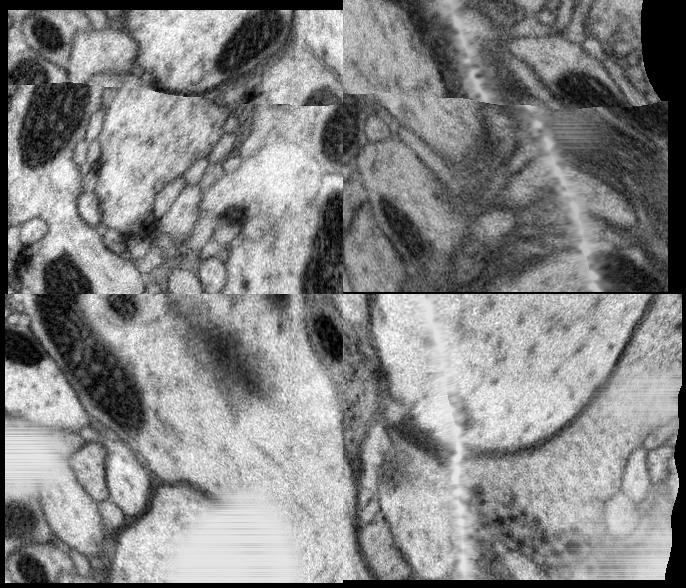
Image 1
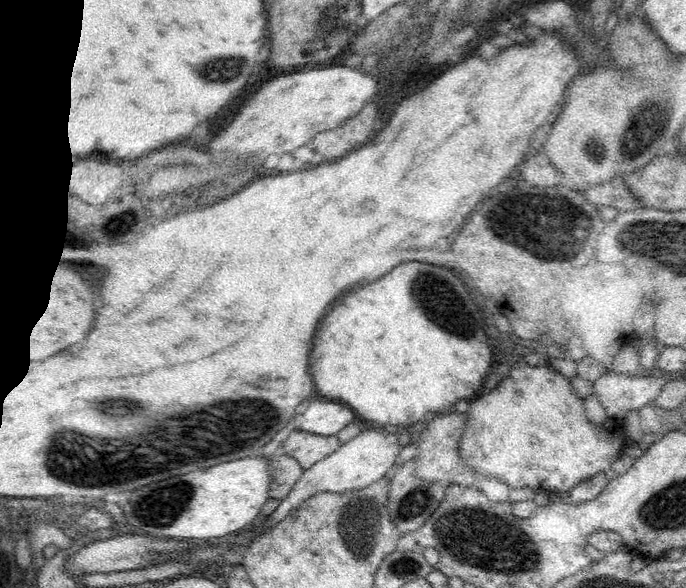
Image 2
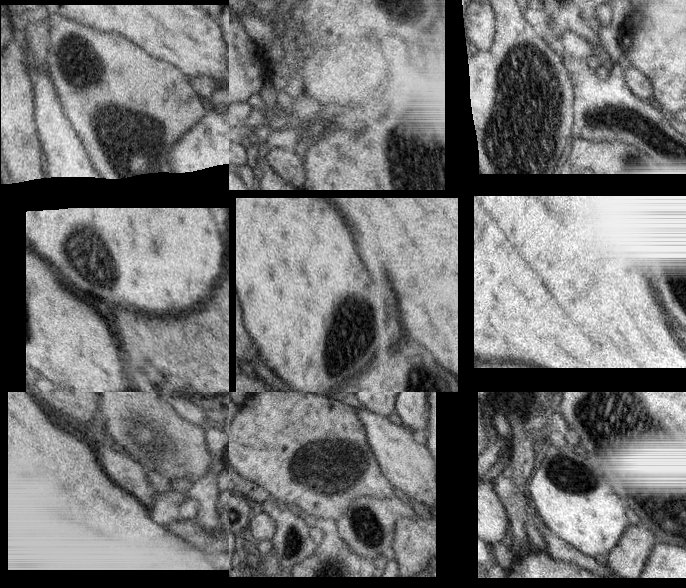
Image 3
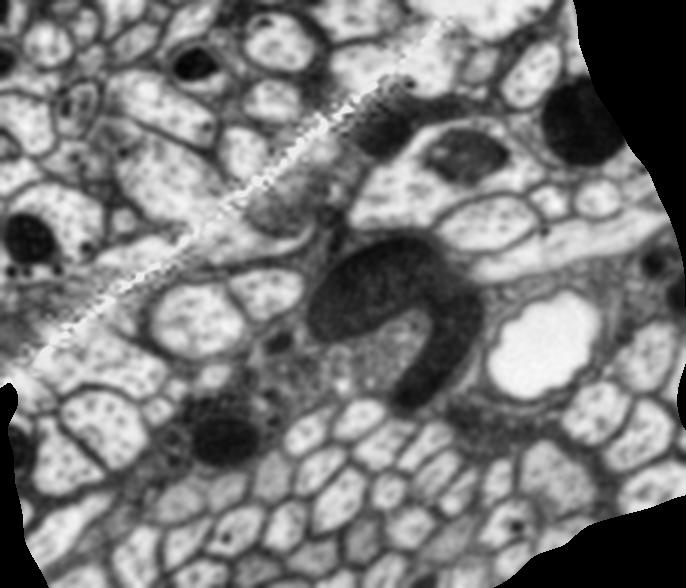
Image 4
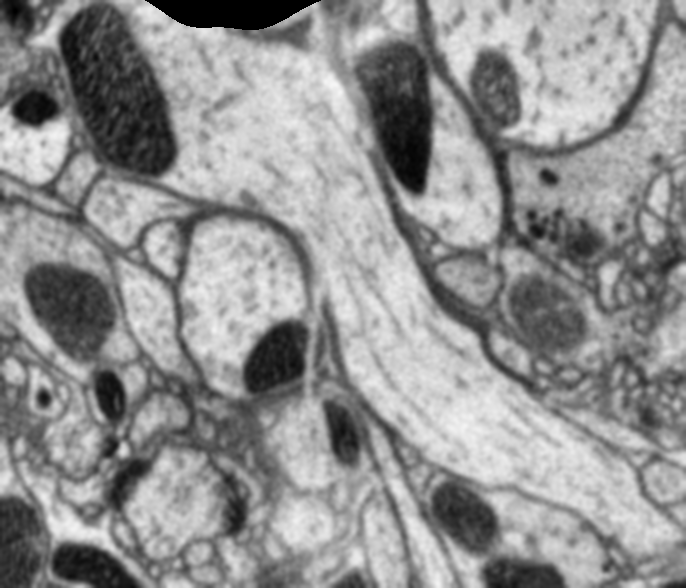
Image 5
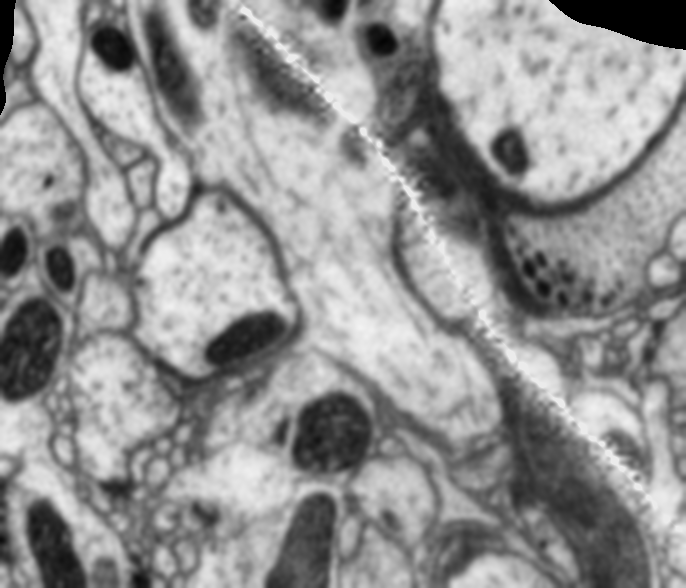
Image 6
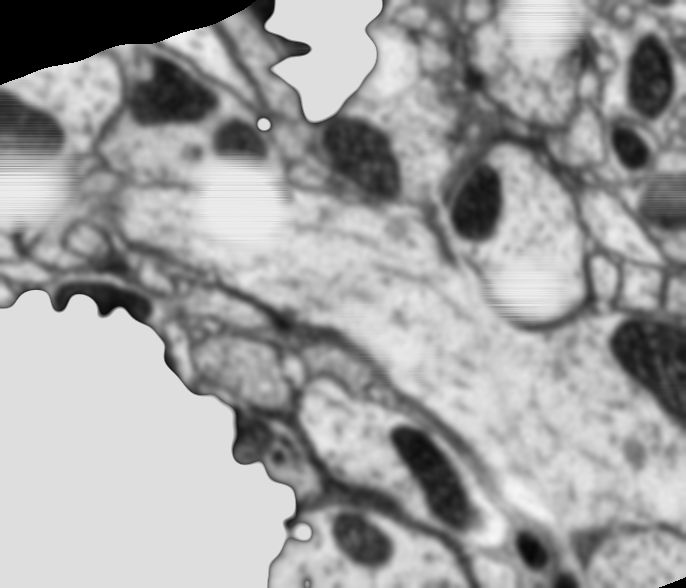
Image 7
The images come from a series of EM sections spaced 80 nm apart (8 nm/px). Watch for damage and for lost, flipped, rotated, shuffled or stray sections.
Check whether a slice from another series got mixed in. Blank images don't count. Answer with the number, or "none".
4

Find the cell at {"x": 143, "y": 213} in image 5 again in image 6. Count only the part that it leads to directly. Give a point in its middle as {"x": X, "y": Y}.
{"x": 140, "y": 178}

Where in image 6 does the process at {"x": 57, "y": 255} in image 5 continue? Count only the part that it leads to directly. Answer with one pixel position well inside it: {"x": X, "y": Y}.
{"x": 28, "y": 163}

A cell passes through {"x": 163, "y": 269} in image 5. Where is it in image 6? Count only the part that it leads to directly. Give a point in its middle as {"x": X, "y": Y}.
{"x": 109, "y": 80}

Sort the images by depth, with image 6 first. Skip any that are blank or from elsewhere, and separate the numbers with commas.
6, 1, 2, 7, 3, 5

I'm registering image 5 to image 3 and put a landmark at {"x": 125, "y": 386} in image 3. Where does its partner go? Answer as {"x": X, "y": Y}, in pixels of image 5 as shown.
{"x": 506, "y": 238}

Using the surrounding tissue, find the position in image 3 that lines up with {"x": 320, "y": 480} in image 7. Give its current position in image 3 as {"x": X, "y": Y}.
{"x": 120, "y": 332}

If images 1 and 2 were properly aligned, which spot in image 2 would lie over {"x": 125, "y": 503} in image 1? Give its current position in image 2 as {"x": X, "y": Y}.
{"x": 340, "y": 421}

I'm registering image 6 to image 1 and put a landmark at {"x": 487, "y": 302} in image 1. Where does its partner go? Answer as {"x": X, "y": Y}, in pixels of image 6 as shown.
{"x": 553, "y": 26}

